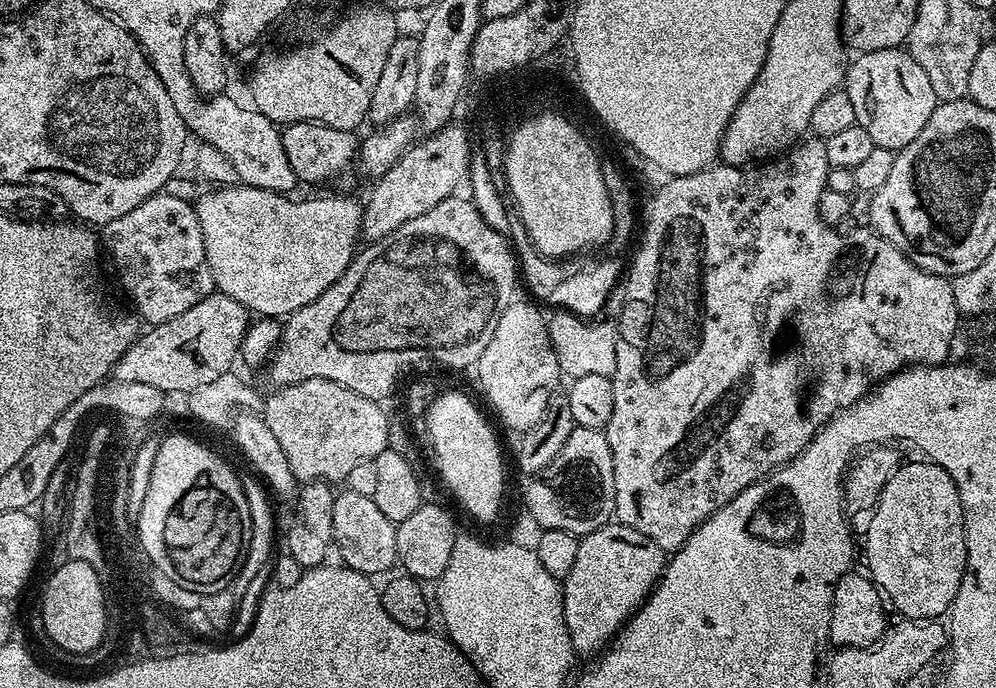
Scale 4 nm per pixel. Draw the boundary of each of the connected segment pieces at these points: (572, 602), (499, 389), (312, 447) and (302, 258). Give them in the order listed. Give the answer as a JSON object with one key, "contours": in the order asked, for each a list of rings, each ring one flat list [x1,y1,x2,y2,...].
{"contours":[[[609,522,598,530,579,537,578,555,574,557,574,566,562,582,564,589,564,621,570,634,570,642,577,653,603,649,627,624,636,609,647,600,652,589,664,572,666,554,646,534,630,530,622,523]],[[517,299,498,318,498,327,494,330,494,338,490,338,490,346,482,350,479,360,474,365,474,373,480,379,480,388,488,399,488,404,500,415,500,420,508,428,517,428,523,434,533,428,542,418,542,414,557,395,556,383,562,380,560,367,556,365,556,355,548,337,548,321,545,313,535,308,535,303]],[[307,380,285,388,277,388,271,394,273,396,265,402,262,415,266,426,270,426,274,438,278,438,278,446,282,446,282,454,297,481,347,481,350,469,358,466,358,462,375,460,378,454,389,448,389,413,384,413,380,409,383,407,377,401,366,398,362,394,354,394,354,390,346,390,346,386,338,386,338,382]],[[237,183,235,186,216,186,208,191,212,192,194,200,194,207,198,222,202,226,202,238,206,246,206,262,210,266,212,283,230,298,242,302,242,306,257,317,287,318,294,310,314,302,314,298,318,298,318,294,322,294,322,290,334,286,334,282,338,282,338,278,342,278,342,274,350,266,353,256,358,251,356,239,359,241,362,236,360,231,361,201,351,200,348,196,324,196,321,200,291,200,293,198,291,195,262,190,261,188,250,188,241,183]]]}

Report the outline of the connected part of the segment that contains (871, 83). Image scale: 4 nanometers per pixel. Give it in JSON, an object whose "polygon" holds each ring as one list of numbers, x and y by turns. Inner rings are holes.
{"polygon":[[903,47,861,52,855,57,856,61,849,63,846,68,846,91,850,102,854,105,856,123,870,134,876,147,885,148,897,153,900,149,910,146,918,134,922,134,922,126,930,122,930,114,934,114,937,106,934,86,930,86,930,78,926,78,926,70,918,66,916,59]]}

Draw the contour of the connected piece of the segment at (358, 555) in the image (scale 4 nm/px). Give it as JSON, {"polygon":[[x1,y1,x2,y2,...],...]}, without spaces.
{"polygon":[[347,490,336,492,334,502,334,530,332,542,335,551,340,551,343,567,353,568,369,578,376,578,379,572,387,570,396,559,396,525,366,494,354,494]]}

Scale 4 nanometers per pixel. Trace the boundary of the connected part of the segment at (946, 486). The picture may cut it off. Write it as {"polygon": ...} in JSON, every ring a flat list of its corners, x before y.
{"polygon":[[919,458,920,460,912,460,901,463,896,471,888,477,888,481,884,483,882,494,876,503,874,510,874,518,870,518,870,530,863,533,864,540,864,556,868,559,867,575,871,577,873,583,878,587,880,592,886,597,887,603,892,604,897,609,899,615,906,617,907,620,919,620,921,622,932,622,940,615,947,613,951,609,954,598,958,594,958,586,962,586,962,574,966,570,966,530,964,529,964,507,962,506,962,498,958,494,958,486,954,482,954,478,950,478,950,474,946,474,946,470,942,466,933,464,927,458]]}

